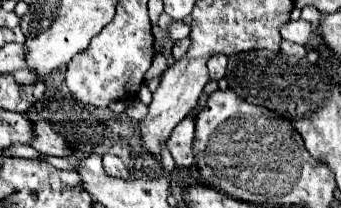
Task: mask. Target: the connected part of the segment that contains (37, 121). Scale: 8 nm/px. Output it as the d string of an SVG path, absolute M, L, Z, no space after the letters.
M28 111L26 117L30 117L34 125L34 139L32 139L34 149L38 149L44 155L58 155L58 157L66 157L72 153L72 147L58 133L54 133L52 127L36 115L36 111Z

